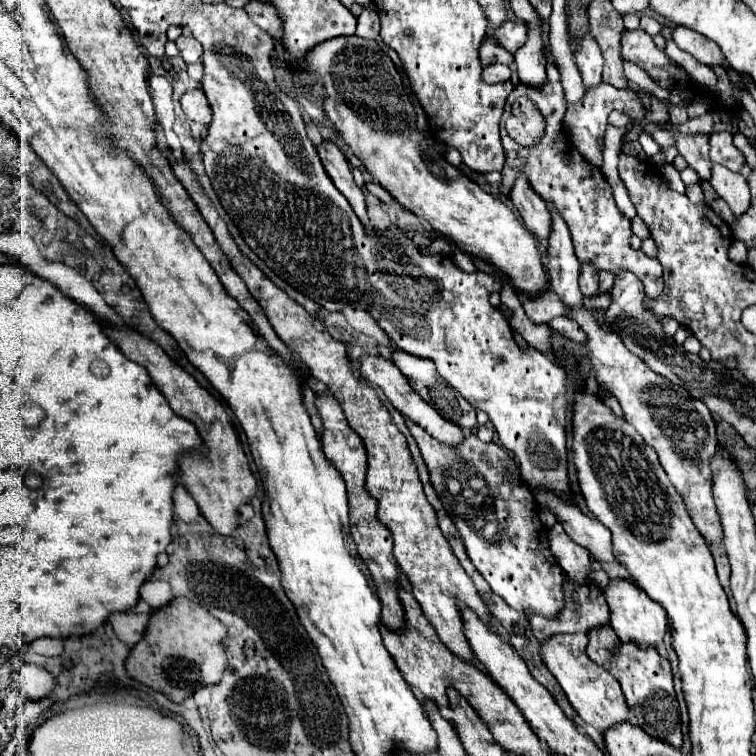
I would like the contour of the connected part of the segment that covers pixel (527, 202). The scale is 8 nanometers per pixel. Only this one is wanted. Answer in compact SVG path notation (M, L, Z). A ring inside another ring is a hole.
M519 173L519 177L515 179L515 183L509 191L509 197L513 199L519 215L523 217L525 227L537 239L541 239L541 247L547 249L547 223L551 223L551 217L547 215L545 201L535 193L527 175Z

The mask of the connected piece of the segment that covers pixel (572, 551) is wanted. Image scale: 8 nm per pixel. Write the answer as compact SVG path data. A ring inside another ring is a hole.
M561 523L553 525L553 529L549 531L549 547L553 557L573 583L583 583L588 578L594 558L565 533Z

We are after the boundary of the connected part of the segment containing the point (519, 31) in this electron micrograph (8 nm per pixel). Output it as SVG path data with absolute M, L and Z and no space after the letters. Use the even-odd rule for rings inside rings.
M507 21L505 25L501 25L495 31L495 37L497 37L501 47L515 53L527 41L527 33L529 33L527 23L523 23L523 21Z

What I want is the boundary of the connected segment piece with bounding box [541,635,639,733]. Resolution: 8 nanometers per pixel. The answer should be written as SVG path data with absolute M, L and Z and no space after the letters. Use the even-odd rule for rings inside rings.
M555 635L555 639L549 639L545 645L541 645L543 661L549 667L549 671L555 675L555 679L559 681L571 707L577 711L577 715L585 723L593 725L601 733L627 721L633 725L639 725L639 721L633 717L633 713L627 707L625 695L617 679L613 679L609 671L605 671L603 667L587 659L585 647L587 647L587 635Z

